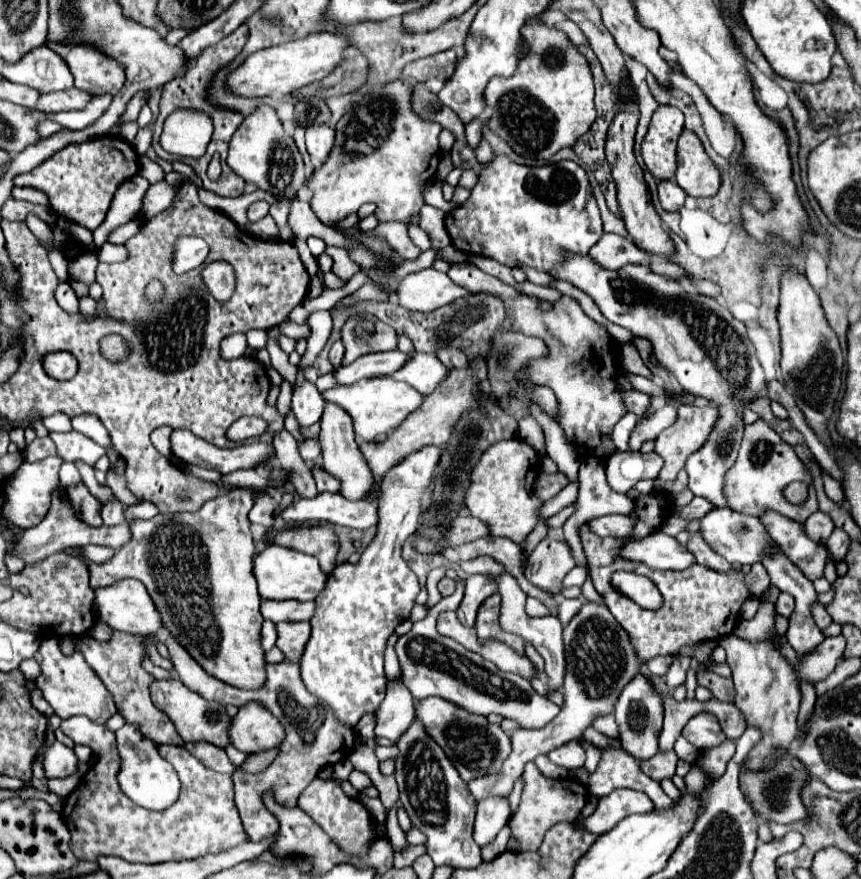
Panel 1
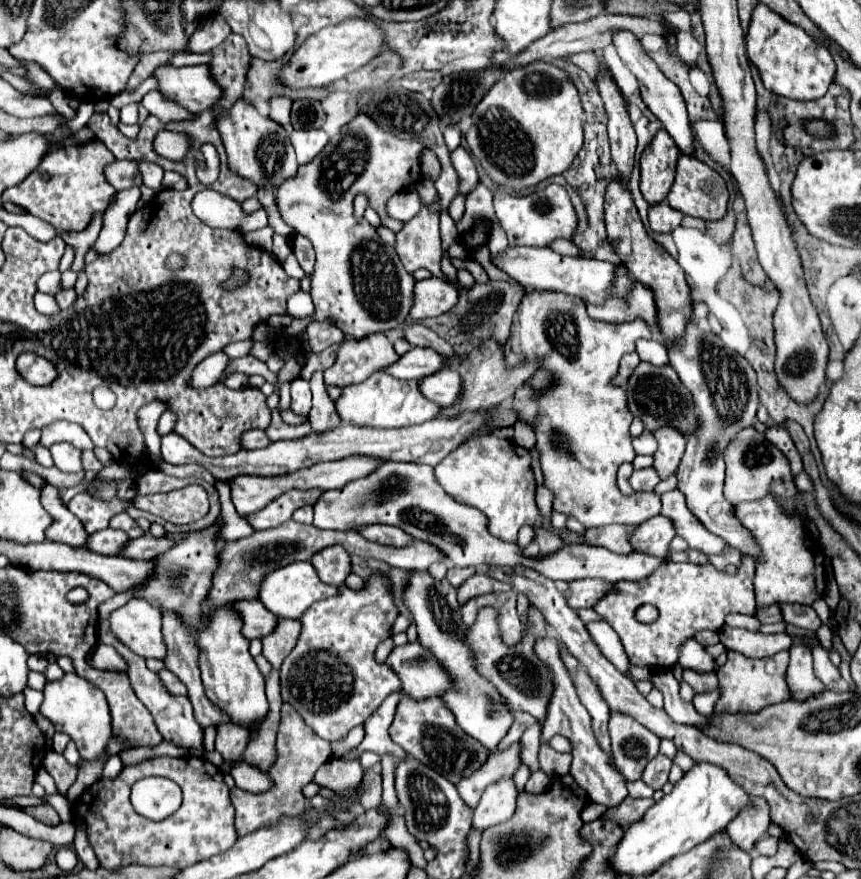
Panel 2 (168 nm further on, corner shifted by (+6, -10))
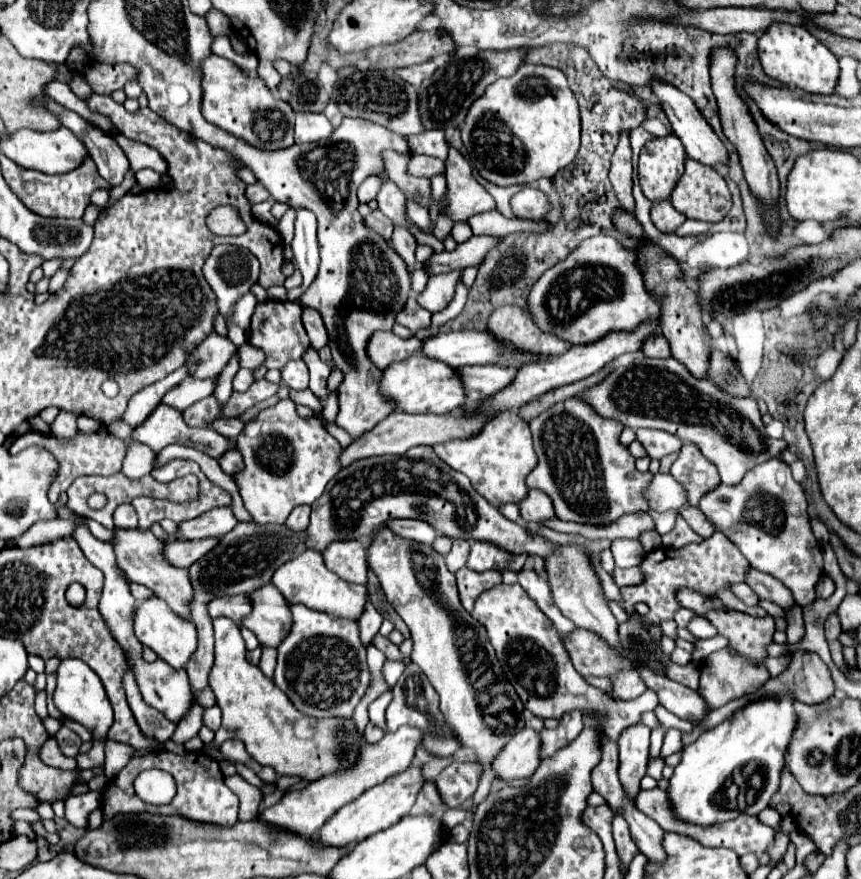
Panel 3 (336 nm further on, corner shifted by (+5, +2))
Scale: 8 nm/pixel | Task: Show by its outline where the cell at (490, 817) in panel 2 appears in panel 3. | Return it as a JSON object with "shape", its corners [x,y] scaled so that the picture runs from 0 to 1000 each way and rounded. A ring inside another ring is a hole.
{"shape":[[[606,829],[574,866],[574,877],[583,886],[613,886],[630,868],[627,832]]]}

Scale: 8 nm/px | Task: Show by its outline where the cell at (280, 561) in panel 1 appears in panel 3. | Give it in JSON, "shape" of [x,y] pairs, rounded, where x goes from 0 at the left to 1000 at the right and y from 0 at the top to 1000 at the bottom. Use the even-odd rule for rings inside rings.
{"shape":[[[355,625],[351,631],[332,638],[328,645],[323,645],[323,650],[318,650],[316,663],[325,670],[325,675],[330,677],[332,684],[351,686],[365,695],[376,695],[393,704],[416,706],[418,700],[423,697],[425,677],[427,677],[425,666],[404,663],[404,661],[395,659],[393,654],[388,654],[386,650],[381,650],[374,638],[374,631],[369,627]]]}

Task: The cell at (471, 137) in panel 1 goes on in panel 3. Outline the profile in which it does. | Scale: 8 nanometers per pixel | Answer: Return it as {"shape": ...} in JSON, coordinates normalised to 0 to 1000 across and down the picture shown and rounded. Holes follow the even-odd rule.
{"shape":[[[523,167],[520,181],[516,185],[518,185],[518,206],[520,206],[518,235],[516,235],[518,247],[532,254],[532,251],[544,251],[548,245],[576,235],[574,226],[548,201],[546,185],[527,167]]]}

